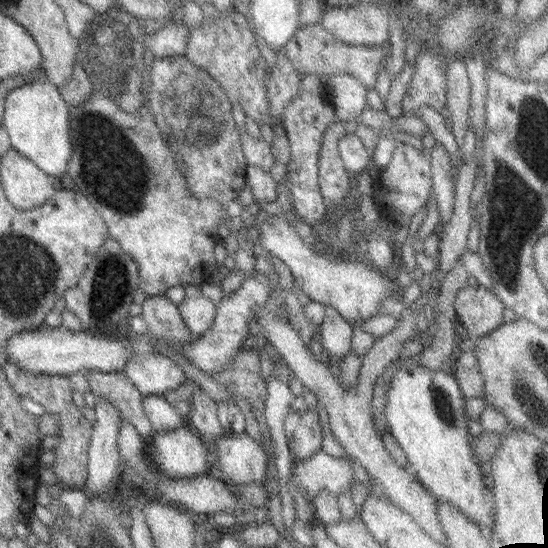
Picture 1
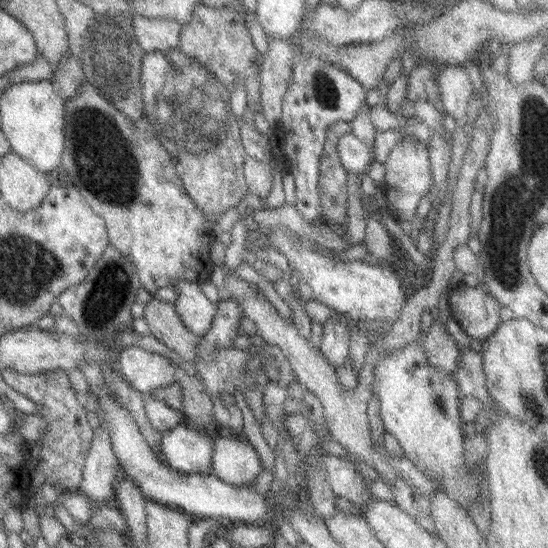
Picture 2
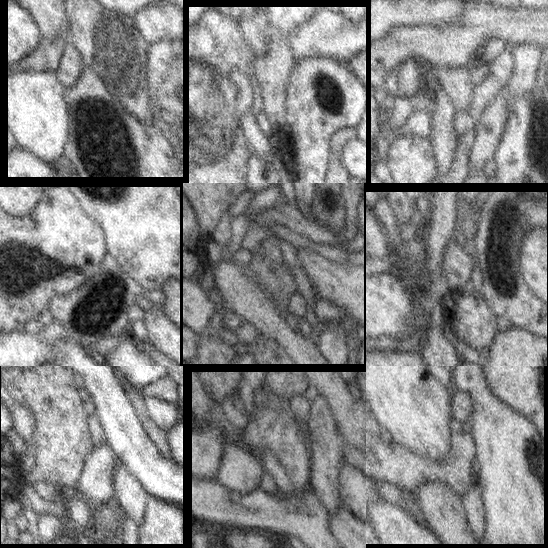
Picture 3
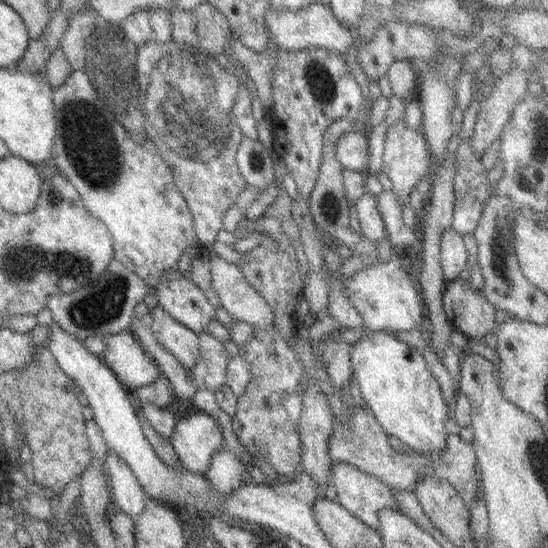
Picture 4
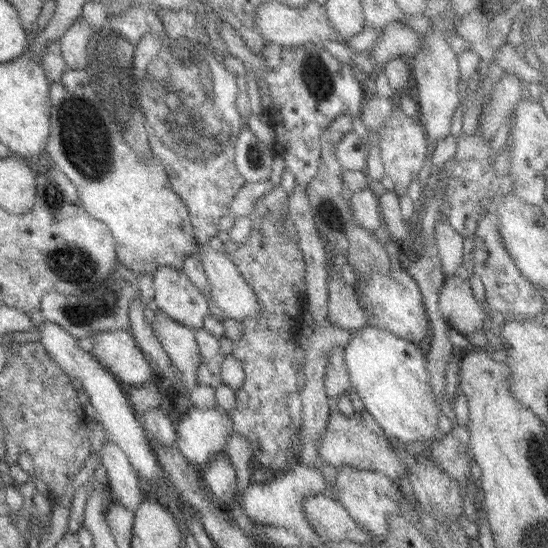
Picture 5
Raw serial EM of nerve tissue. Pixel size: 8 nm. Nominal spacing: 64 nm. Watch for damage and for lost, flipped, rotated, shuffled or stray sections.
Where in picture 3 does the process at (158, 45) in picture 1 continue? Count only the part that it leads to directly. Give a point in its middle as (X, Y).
(157, 22)

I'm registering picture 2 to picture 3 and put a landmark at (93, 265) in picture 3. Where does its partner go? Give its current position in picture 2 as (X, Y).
(96, 261)

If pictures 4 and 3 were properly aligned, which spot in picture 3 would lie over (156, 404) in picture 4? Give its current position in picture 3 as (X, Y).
(157, 400)

